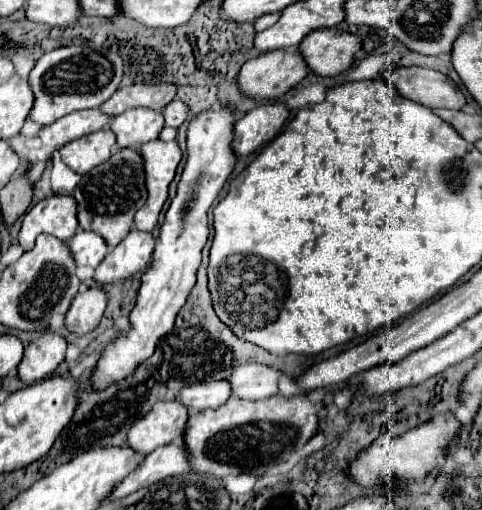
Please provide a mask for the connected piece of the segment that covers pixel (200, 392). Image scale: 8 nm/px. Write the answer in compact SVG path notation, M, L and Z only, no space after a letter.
M228 379L220 381L208 381L198 385L188 385L180 391L180 401L190 409L190 413L198 413L202 409L216 409L224 405L232 395L232 387L228 385Z

